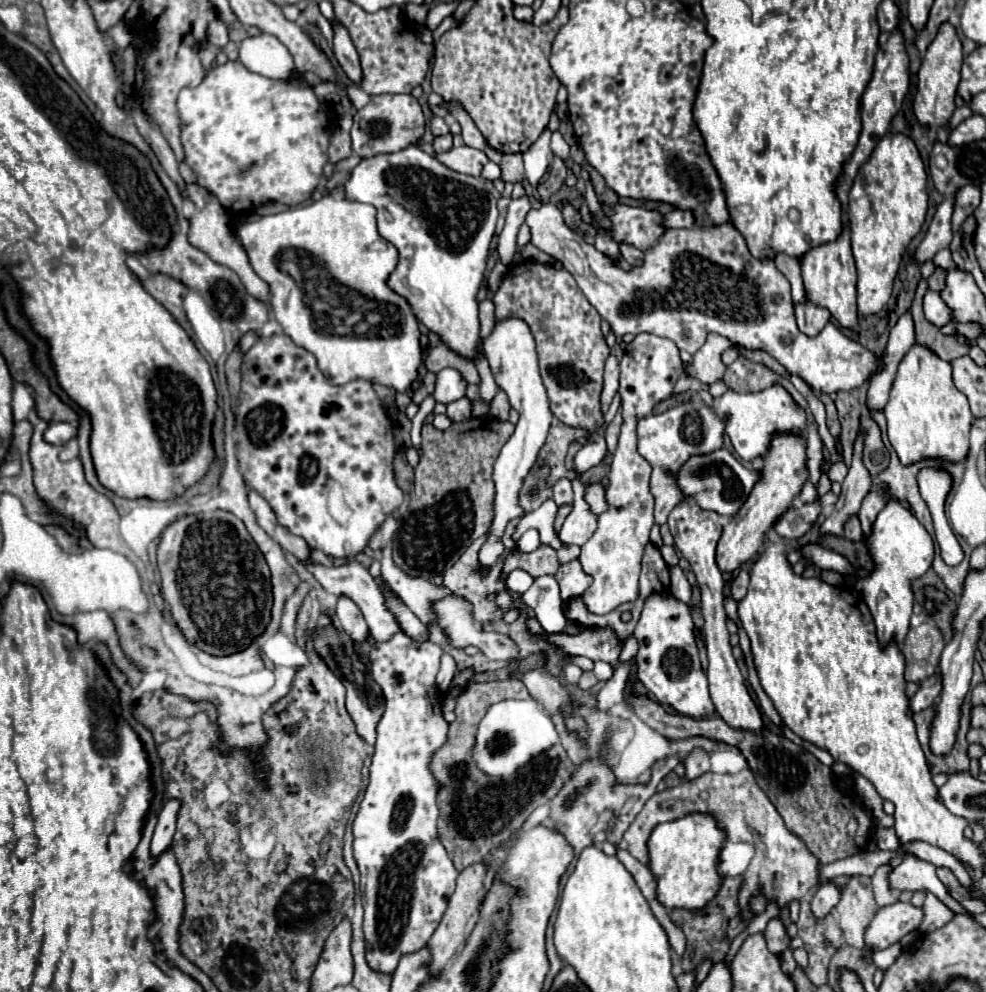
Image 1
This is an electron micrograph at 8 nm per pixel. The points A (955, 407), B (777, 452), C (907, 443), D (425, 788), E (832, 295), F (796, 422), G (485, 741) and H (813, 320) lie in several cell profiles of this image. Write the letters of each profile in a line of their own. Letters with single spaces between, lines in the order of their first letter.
A C
B
D
E
F
G
H

